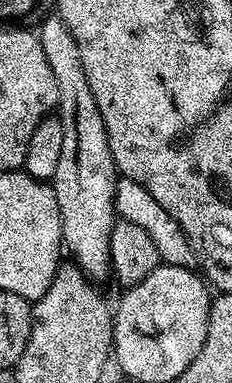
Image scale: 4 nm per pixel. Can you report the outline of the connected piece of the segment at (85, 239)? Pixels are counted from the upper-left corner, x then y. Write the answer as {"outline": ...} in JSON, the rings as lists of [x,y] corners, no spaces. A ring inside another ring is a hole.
{"outline":[[[52,16],[39,29],[43,44],[43,56],[51,64],[55,76],[59,99],[59,117],[63,128],[63,152],[59,152],[59,164],[55,168],[51,185],[59,200],[61,217],[61,240],[64,249],[75,265],[89,280],[109,278],[111,265],[111,228],[117,221],[115,188],[117,187],[117,166],[113,163],[111,148],[107,140],[107,128],[103,116],[91,96],[91,84],[83,72],[75,40],[60,16]]]}

